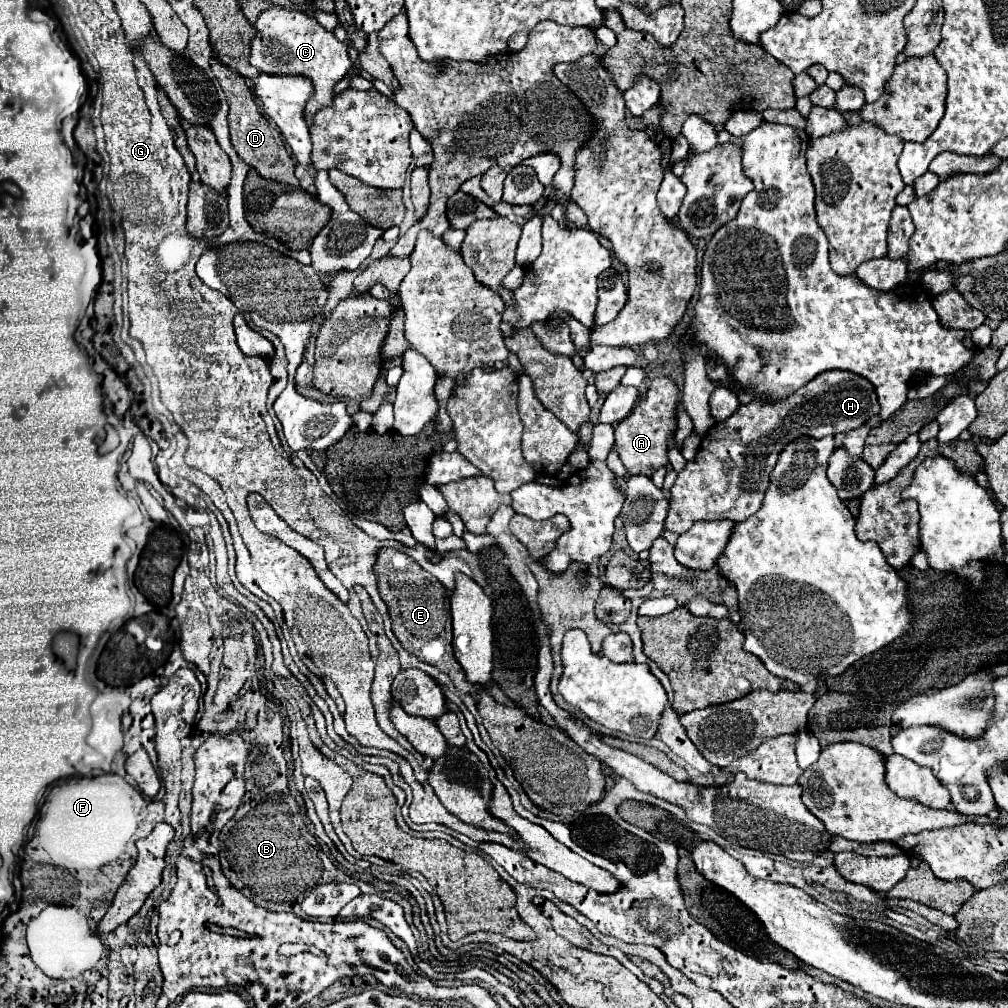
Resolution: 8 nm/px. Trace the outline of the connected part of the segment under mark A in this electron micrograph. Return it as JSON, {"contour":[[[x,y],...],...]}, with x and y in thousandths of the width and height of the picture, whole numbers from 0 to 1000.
{"contour":[[[655,374],[647,378],[645,388],[641,390],[639,396],[631,400],[627,410],[611,422],[609,445],[625,471],[647,473],[655,463],[663,461],[663,438],[669,434],[673,424],[671,414],[673,400],[675,400],[673,382],[665,374]]]}

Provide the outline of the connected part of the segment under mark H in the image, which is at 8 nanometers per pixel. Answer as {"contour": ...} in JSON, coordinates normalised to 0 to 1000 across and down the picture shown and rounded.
{"contour":[[[829,366],[813,370],[800,384],[776,398],[758,400],[746,396],[742,402],[734,402],[722,418],[710,420],[698,432],[688,457],[683,457],[681,465],[673,469],[665,485],[667,495],[659,523],[675,531],[690,517],[740,517],[754,505],[764,479],[764,467],[770,461],[770,451],[780,439],[794,432],[815,436],[819,432],[839,430],[855,424],[871,410],[873,402],[867,382],[853,372]]]}

